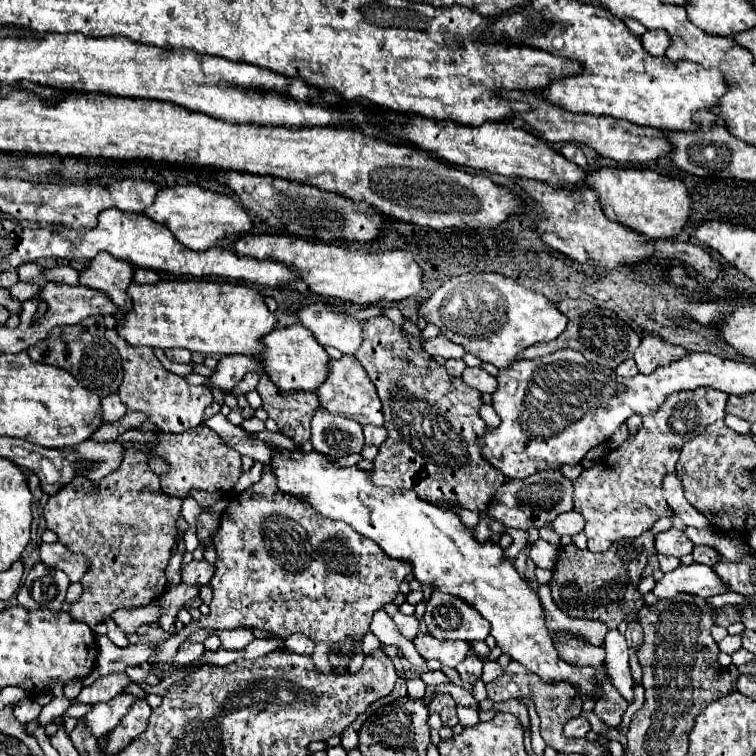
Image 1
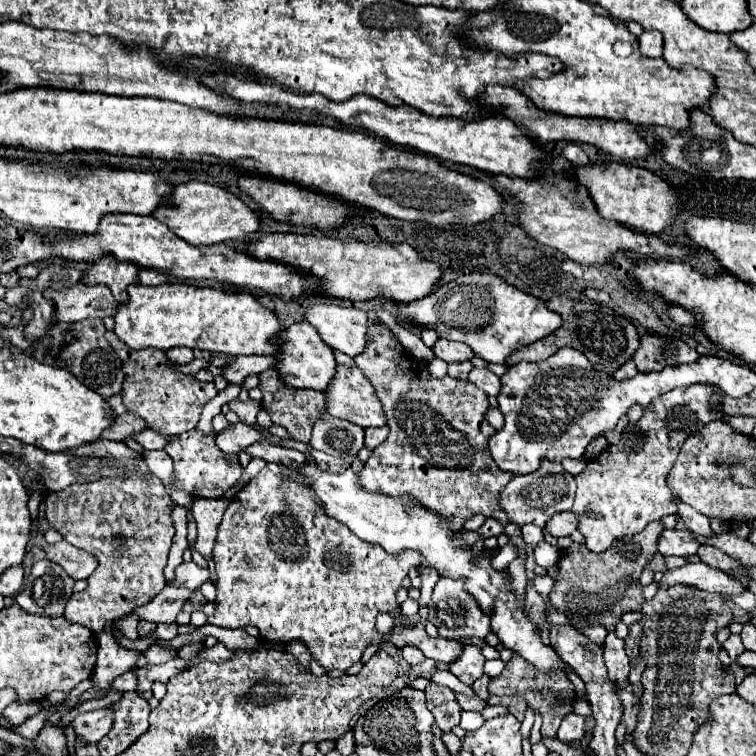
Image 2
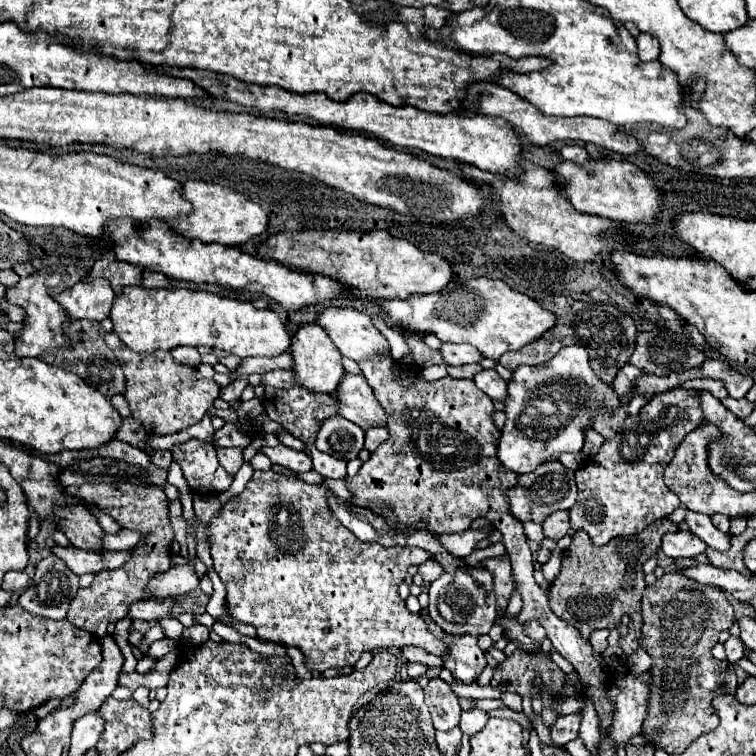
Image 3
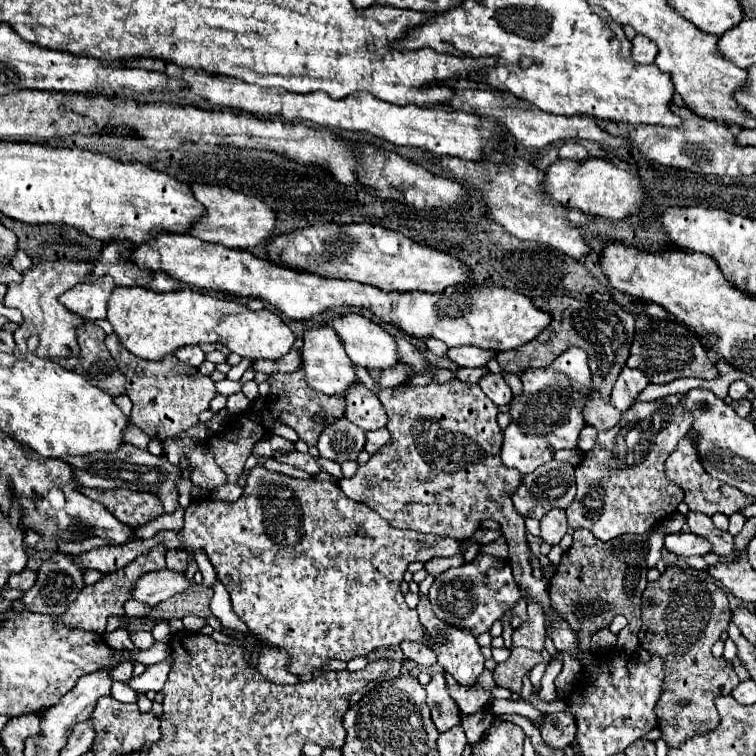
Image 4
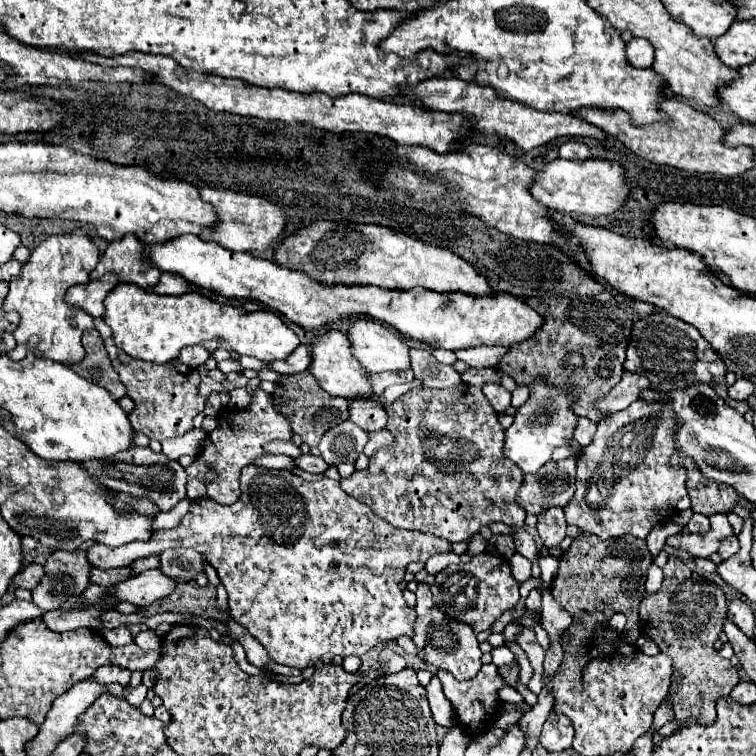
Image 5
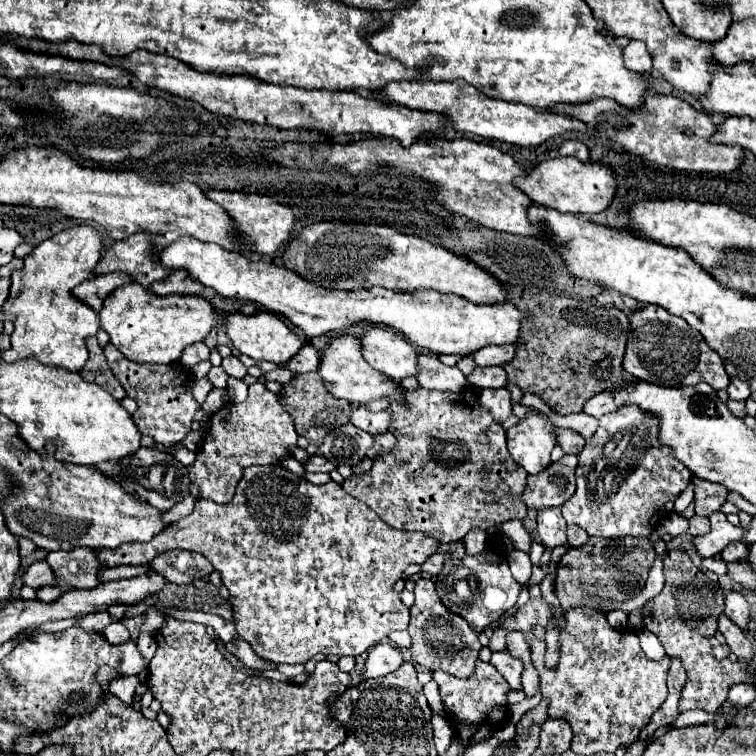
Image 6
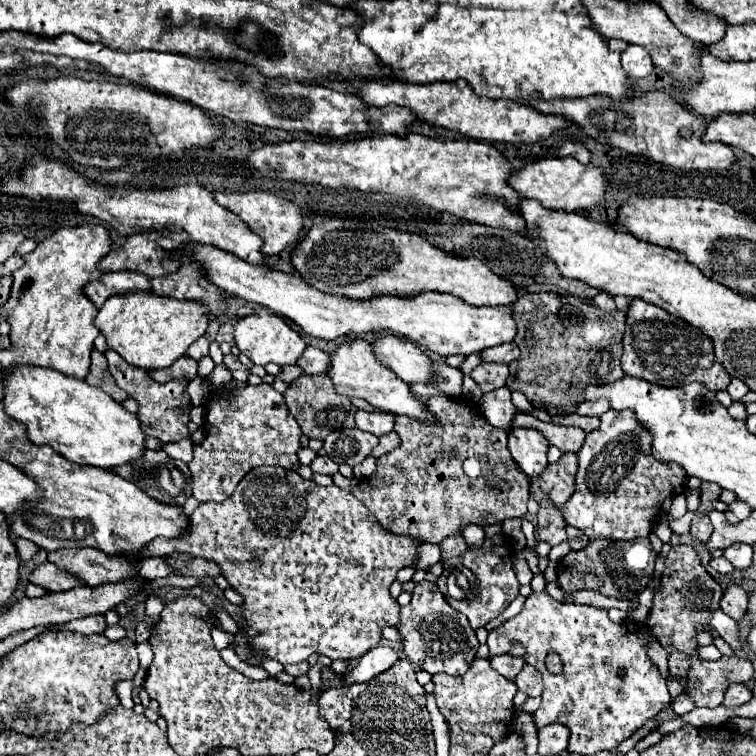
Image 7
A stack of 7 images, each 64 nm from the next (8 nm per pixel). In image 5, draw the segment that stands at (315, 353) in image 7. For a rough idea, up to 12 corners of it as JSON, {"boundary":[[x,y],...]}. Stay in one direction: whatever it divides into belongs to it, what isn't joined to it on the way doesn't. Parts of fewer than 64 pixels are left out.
{"boundary":[[300,344],[286,360],[272,362],[280,374],[298,374],[312,364],[312,348]]}

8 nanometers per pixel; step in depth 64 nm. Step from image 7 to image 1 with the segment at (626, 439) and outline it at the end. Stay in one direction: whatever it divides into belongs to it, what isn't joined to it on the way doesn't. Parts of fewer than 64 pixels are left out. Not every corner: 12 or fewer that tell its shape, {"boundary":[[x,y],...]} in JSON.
{"boundary":[[712,388],[670,394],[574,480],[590,552],[672,508],[680,448],[724,418]]}

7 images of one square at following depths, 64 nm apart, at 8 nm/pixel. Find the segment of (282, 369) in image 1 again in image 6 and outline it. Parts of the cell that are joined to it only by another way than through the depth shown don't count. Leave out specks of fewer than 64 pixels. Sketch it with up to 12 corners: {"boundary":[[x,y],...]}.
{"boundary":[[356,336],[322,350],[328,392],[354,406],[388,398],[408,406],[404,388],[362,356]]}

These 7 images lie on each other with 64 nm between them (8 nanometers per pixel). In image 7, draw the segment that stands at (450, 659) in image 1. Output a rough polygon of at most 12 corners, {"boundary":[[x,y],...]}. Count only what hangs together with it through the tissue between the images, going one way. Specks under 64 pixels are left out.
{"boundary":[[252,468],[144,556],[216,562],[264,656],[360,658],[418,542]]}

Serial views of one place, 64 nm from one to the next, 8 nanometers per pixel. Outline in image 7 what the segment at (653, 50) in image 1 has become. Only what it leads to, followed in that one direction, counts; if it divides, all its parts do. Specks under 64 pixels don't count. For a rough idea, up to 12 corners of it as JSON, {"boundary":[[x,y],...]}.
{"boundary":[[630,44],[622,52],[628,78],[640,80],[654,70],[644,48]]}

